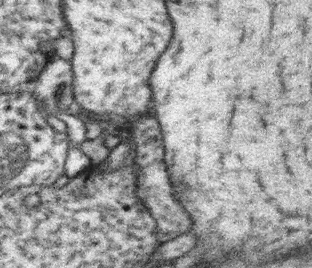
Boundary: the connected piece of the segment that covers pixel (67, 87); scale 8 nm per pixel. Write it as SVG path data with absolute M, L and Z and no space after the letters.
M62 58L53 59L46 64L37 79L31 85L30 92L41 103L40 113L56 116L66 112L74 101L72 88L73 74L70 60Z

